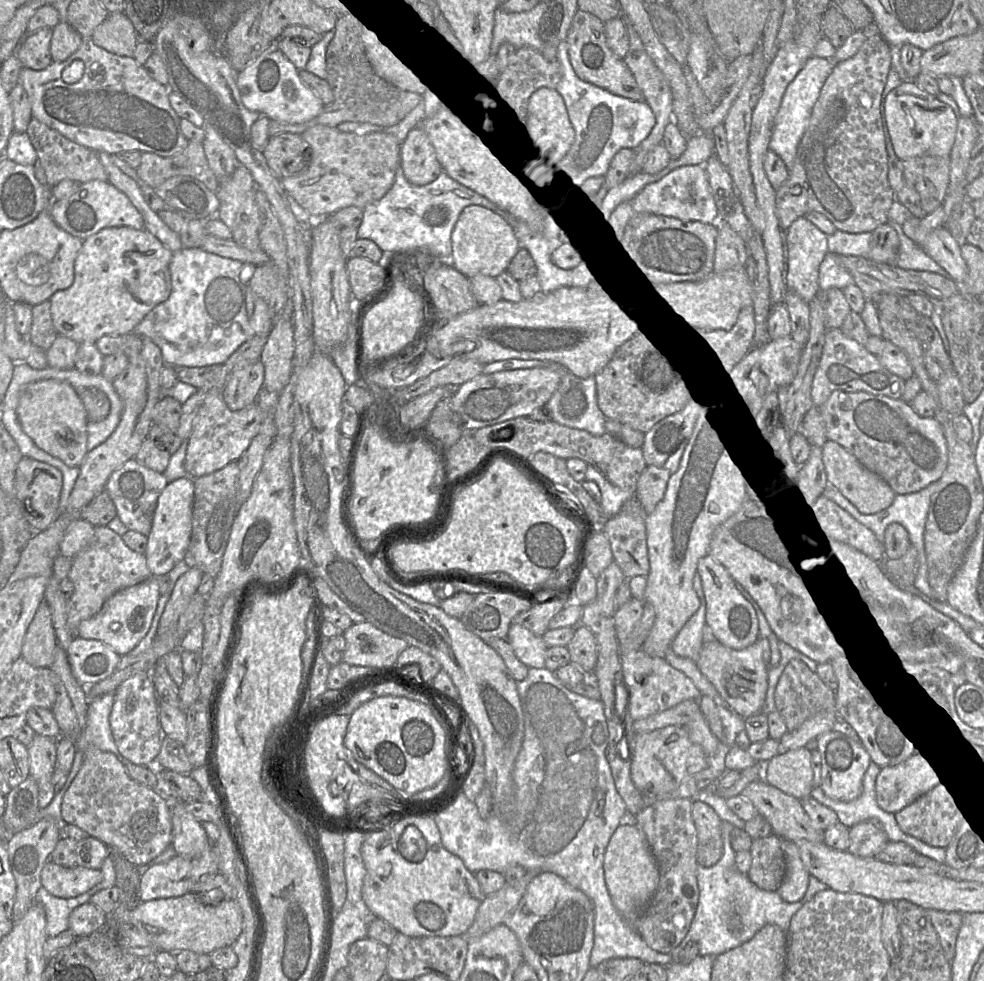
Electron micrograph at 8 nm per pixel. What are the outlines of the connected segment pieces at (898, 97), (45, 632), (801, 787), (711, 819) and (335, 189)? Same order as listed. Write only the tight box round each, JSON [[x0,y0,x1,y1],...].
[[885,81,958,160],[21,599,56,668],[762,746,815,800],[692,799,723,867],[282,124,401,219]]

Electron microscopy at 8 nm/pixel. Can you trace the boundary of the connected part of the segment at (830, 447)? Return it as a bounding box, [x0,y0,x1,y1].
[822,440,895,514]

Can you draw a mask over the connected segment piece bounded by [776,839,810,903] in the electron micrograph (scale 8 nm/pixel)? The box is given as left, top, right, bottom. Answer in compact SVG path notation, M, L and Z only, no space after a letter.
M782 839L781 847L786 860L786 875L776 892L786 902L797 902L807 891L810 874L803 865L795 842Z

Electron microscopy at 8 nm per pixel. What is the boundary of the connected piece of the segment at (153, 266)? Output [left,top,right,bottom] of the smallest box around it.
[50,227,173,344]

